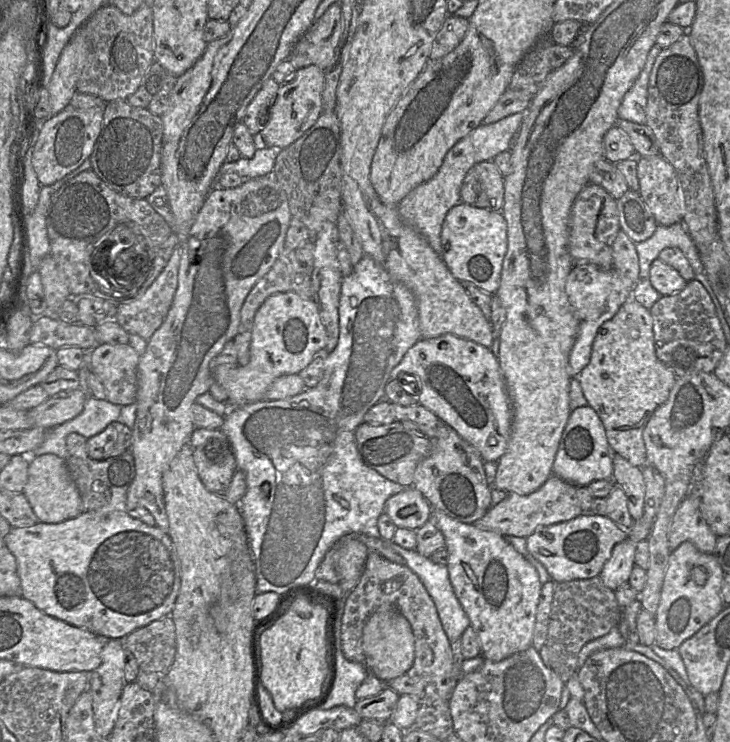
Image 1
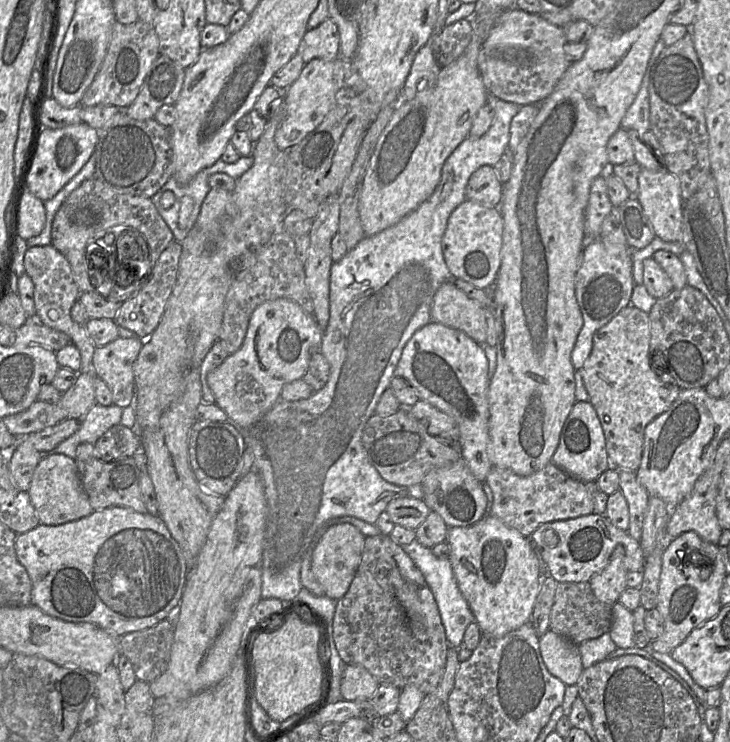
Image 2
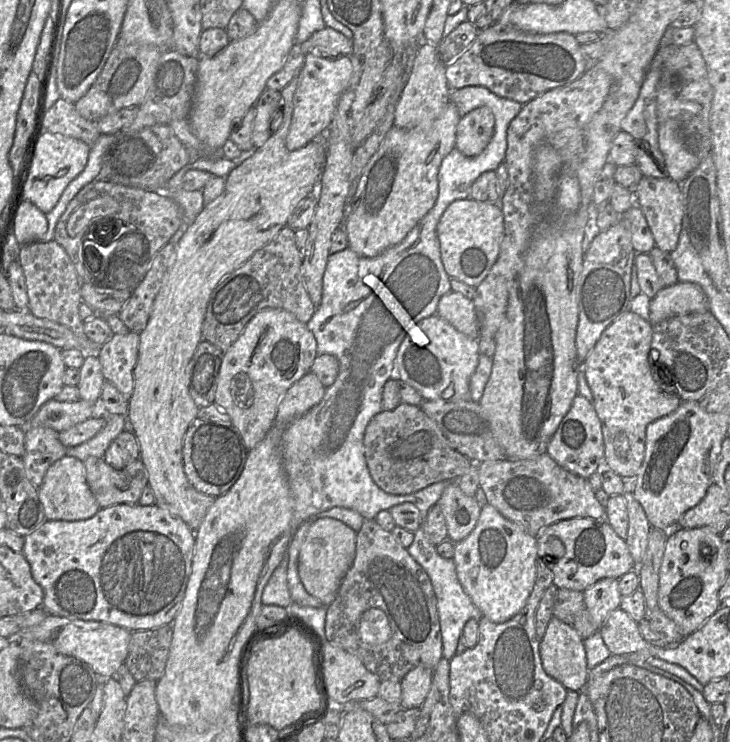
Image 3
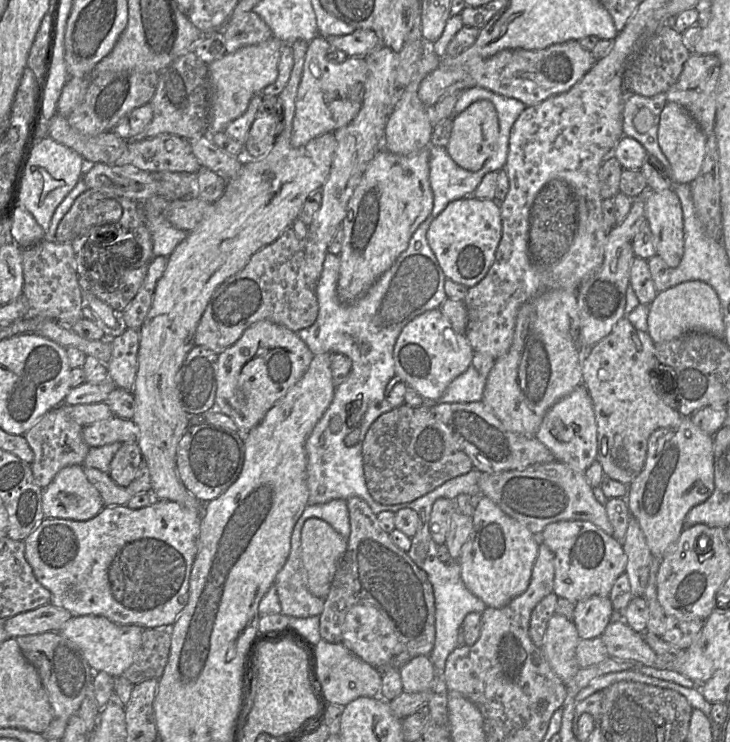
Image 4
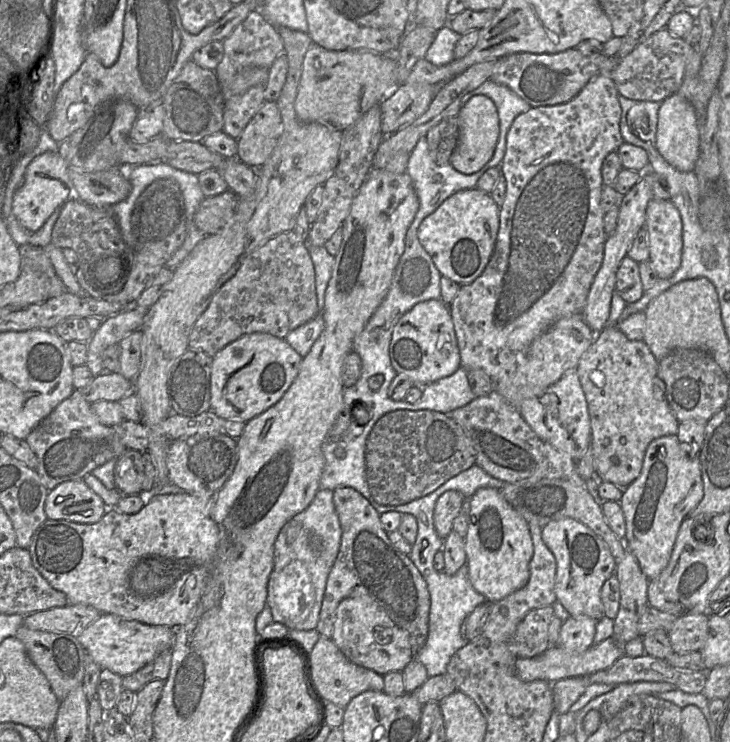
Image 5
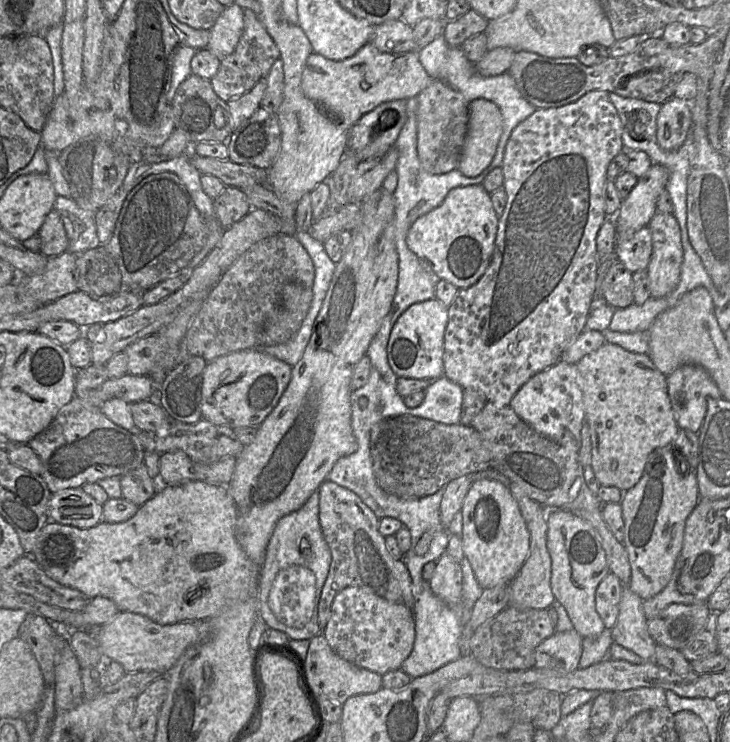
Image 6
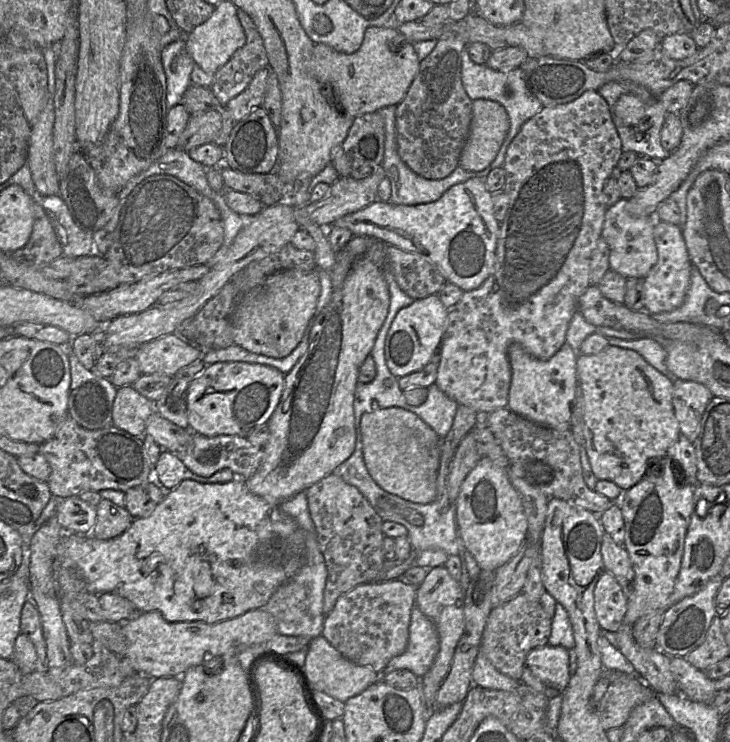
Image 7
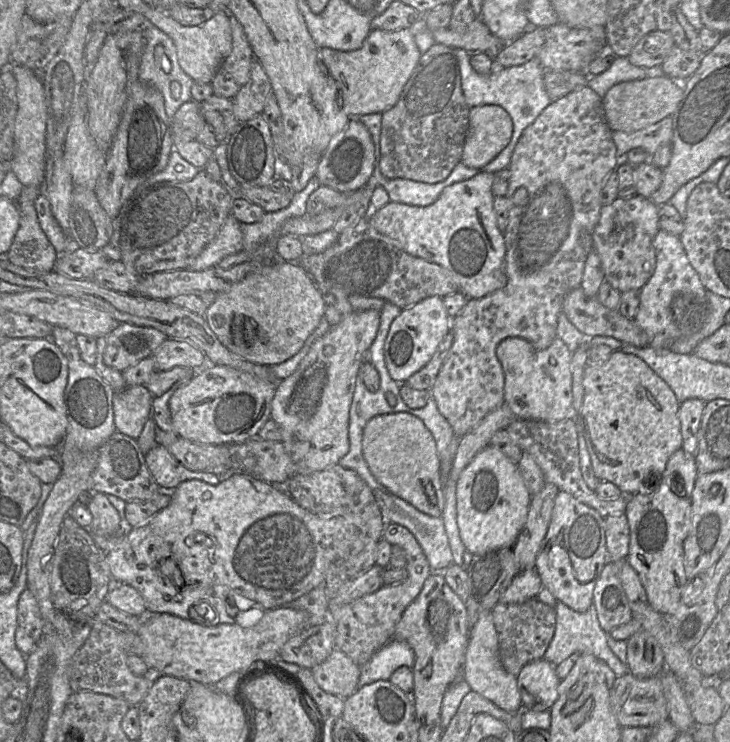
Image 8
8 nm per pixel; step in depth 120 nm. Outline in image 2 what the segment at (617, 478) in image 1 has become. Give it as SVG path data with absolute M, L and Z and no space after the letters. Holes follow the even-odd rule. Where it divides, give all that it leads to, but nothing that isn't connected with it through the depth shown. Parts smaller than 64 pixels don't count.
M619 470L619 478L619 489L626 498L629 507L627 532L632 538L640 541L650 495L640 483L636 472Z

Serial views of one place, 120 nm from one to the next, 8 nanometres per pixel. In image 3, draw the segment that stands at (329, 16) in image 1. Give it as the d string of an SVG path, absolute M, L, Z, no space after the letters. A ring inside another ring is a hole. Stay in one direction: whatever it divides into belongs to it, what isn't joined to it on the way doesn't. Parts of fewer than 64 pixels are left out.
M324 27L314 32L304 43L300 44L306 53L318 53L328 58L350 56L352 53L352 39L340 32Z

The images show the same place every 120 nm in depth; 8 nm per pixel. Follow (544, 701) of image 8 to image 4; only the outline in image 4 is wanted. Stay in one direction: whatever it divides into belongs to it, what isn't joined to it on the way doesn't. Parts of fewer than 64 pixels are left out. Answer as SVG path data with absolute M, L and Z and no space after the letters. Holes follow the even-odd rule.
M591 596L577 602L572 621L580 639L600 637L609 624L613 611L609 597Z

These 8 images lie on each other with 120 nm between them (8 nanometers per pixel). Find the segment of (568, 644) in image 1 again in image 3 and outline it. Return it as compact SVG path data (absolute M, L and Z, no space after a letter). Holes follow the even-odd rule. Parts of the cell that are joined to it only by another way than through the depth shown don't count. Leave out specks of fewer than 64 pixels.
M559 588L553 616L574 628L583 639L599 631L587 610L583 591Z

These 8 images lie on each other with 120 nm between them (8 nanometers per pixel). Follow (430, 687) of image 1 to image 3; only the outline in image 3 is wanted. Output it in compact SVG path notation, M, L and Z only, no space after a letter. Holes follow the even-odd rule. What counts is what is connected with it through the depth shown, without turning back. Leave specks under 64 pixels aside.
M364 519L356 537L354 562L345 575L335 600L327 607L325 623L326 640L357 656L364 666L380 681L401 682L413 668L424 666L435 669L442 659L442 637L437 611L437 598L426 571L412 558L390 531L383 529L375 519ZM370 608L381 609L391 627L390 639L380 645L368 645L359 637L359 623L362 614Z

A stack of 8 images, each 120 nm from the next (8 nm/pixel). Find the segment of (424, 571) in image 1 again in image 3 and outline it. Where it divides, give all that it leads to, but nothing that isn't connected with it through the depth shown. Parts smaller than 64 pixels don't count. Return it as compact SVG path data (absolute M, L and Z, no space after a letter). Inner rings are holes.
M423 525L414 532L414 540L407 550L412 558L426 571L431 580L437 598L437 611L442 637L442 657L450 660L456 655L458 640L466 622L470 619L479 622L483 615L464 591L456 574L454 559L445 559L438 554L436 546L427 538Z

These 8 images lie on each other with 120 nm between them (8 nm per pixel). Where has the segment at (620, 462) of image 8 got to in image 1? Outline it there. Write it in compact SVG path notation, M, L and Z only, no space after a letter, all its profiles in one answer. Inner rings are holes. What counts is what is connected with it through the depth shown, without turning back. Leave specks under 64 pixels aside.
M632 298L599 327L590 361L578 375L588 405L604 425L612 451L637 467L647 465L643 430L654 411L668 399L676 378L656 356L650 310Z

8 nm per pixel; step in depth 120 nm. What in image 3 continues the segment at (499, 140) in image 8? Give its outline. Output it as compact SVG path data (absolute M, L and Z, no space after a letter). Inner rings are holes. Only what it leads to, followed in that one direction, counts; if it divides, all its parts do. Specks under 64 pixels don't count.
M487 106L463 115L457 125L455 149L467 157L479 155L489 144L495 126L494 114Z

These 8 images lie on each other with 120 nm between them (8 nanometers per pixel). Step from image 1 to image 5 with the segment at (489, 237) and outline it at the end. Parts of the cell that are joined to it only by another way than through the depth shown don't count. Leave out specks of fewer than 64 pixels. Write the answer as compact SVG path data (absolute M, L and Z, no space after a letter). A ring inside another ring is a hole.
M478 188L461 190L447 198L420 224L418 238L443 277L459 285L473 282L485 269L495 248L500 226L499 206Z

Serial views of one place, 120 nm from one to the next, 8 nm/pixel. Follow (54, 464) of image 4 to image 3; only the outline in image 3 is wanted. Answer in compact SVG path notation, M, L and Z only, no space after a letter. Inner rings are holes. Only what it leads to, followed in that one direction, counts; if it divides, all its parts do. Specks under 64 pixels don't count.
M43 426L25 429L25 454L22 457L28 480L39 487L49 467L66 456L59 432Z

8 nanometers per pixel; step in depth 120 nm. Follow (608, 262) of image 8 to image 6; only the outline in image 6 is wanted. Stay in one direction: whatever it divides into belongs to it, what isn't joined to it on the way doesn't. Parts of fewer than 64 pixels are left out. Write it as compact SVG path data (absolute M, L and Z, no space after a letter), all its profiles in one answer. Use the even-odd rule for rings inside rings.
M645 226L635 232L629 239L617 241L615 256L617 261L635 273L646 270L652 255L652 235L650 228Z

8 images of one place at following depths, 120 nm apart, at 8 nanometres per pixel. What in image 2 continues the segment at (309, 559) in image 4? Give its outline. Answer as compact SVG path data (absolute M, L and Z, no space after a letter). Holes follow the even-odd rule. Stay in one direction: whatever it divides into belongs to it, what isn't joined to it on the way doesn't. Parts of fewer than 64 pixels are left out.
M349 523L334 524L321 536L313 550L311 570L327 597L338 601L348 591L361 563L365 538Z

